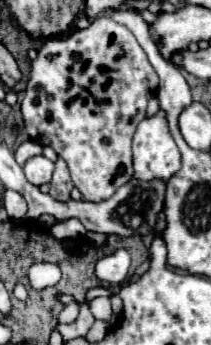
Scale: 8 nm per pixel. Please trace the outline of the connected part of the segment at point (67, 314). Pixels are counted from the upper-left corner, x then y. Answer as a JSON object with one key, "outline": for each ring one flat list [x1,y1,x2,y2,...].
{"outline":[[68,295,62,299,62,303,66,305,64,309,62,309,62,313,60,313,60,323,72,323,72,321,76,321,76,317,78,317,78,311,80,309,76,309,76,301,74,299,68,299]]}

